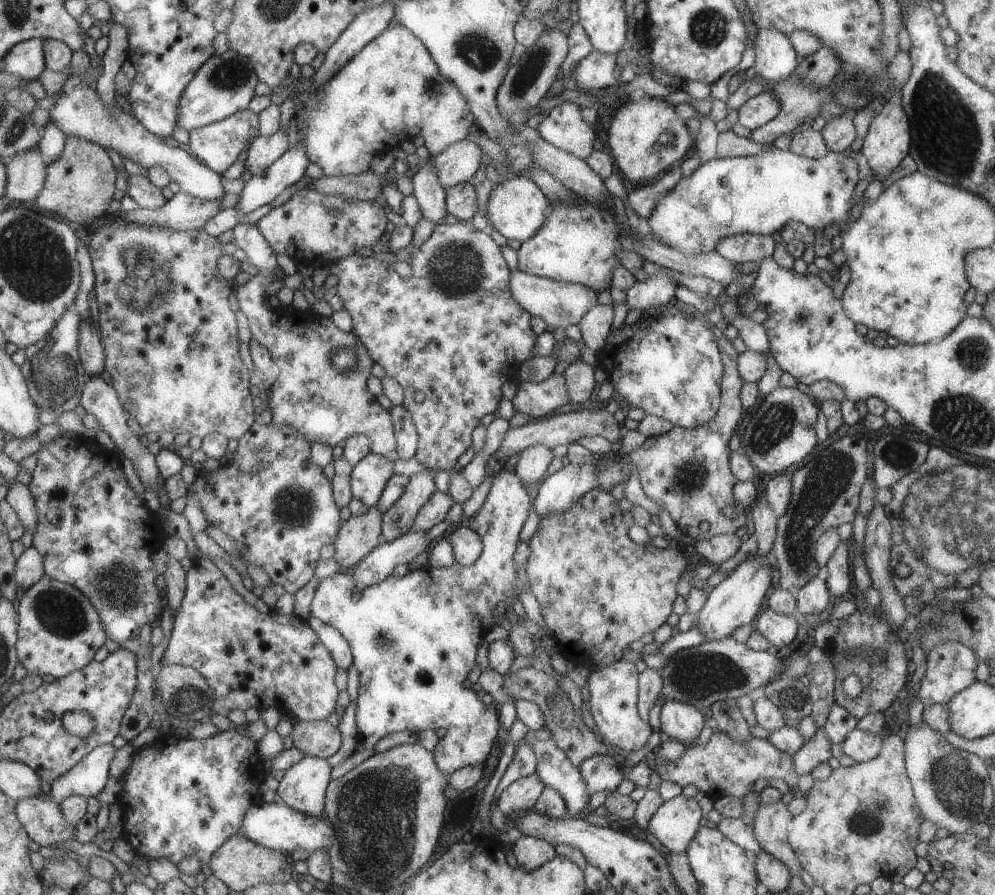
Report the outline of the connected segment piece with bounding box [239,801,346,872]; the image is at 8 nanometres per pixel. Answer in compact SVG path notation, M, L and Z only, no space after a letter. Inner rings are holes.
M258 801L245 812L243 820L240 822L239 833L245 838L253 840L255 844L261 844L269 850L277 850L286 855L293 850L303 849L307 854L325 850L329 856L331 868L344 872L346 870L345 862L341 859L341 852L338 849L338 836L335 836L335 830L331 826L330 820L325 816L305 816L303 812L290 808L285 804L264 803Z

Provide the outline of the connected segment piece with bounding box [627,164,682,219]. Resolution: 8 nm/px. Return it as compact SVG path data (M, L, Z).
M675 164L669 171L660 174L654 183L642 184L639 188L631 189L631 192L627 193L627 202L631 210L639 218L649 218L659 198L663 198L681 178L681 168L679 164Z

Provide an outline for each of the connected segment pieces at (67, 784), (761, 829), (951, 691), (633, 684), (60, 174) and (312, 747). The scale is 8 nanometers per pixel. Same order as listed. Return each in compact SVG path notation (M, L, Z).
M111 744L93 748L63 776L53 780L49 797L57 802L68 796L95 797L107 780L107 769L115 752Z
M783 802L759 805L753 816L753 834L761 851L779 860L792 876L799 876L801 866L791 846L787 844L787 833L791 813Z
M947 640L947 642L935 644L926 656L926 669L920 679L920 687L917 691L919 702L922 702L924 706L947 704L957 692L961 692L961 690L976 682L976 665L976 654L967 646L963 646L961 642Z
M620 660L596 669L588 676L589 699L586 706L595 725L595 735L601 744L635 750L641 748L652 733L648 722L643 722L637 714L638 673L633 662Z
M66 136L61 156L46 165L43 186L31 206L43 213L83 226L93 218L105 214L115 190L115 176L115 168L101 146L77 136Z
M292 720L288 734L292 746L305 757L329 758L342 745L342 734L327 720Z

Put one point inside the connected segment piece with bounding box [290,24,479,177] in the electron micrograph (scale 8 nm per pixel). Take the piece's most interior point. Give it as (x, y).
(390, 89)

